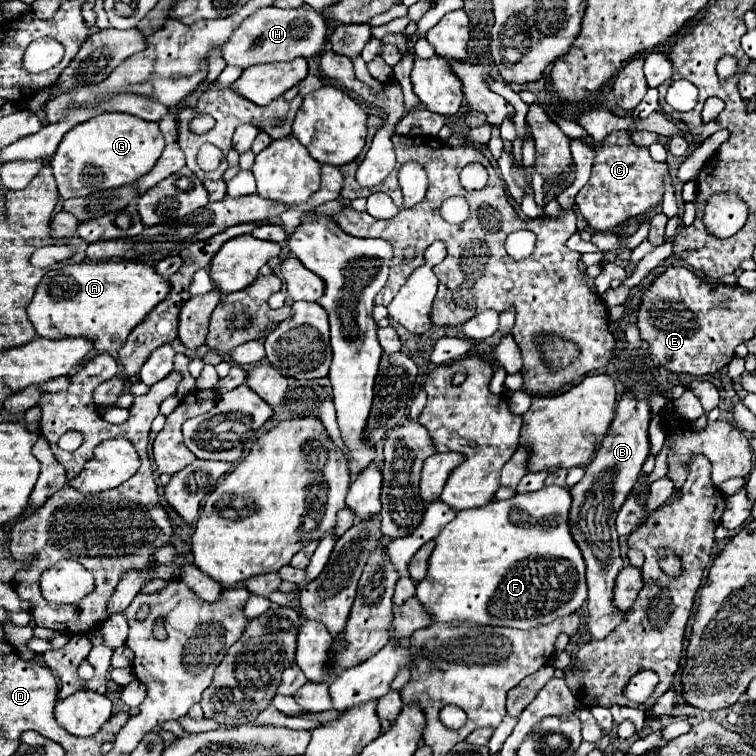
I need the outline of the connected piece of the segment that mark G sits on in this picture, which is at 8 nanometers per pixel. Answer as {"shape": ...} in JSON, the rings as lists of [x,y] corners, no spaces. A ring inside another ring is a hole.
{"shape":[[[100,114],[92,120],[74,126],[58,144],[50,162],[58,184],[60,198],[90,196],[98,190],[132,184],[148,174],[164,150],[164,136],[154,122],[146,122],[130,114]]]}

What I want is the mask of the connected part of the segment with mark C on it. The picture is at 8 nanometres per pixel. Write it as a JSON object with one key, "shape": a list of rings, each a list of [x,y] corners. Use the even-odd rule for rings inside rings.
{"shape":[[[613,131],[596,146],[592,176],[578,192],[576,206],[594,232],[612,232],[628,218],[644,214],[648,208],[662,202],[664,176],[668,174],[666,162],[654,162],[648,148],[630,144],[628,132]]]}

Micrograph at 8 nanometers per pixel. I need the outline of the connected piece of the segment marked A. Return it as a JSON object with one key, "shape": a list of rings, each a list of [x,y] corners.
{"shape":[[[82,262],[82,264],[68,264],[58,270],[50,270],[42,284],[38,286],[30,306],[28,306],[28,318],[34,324],[34,330],[42,338],[76,338],[82,336],[86,340],[92,340],[94,348],[98,352],[110,352],[116,354],[116,350],[122,348],[128,334],[138,326],[150,310],[166,298],[168,294],[168,282],[154,272],[152,266],[140,264],[140,262]]]}

